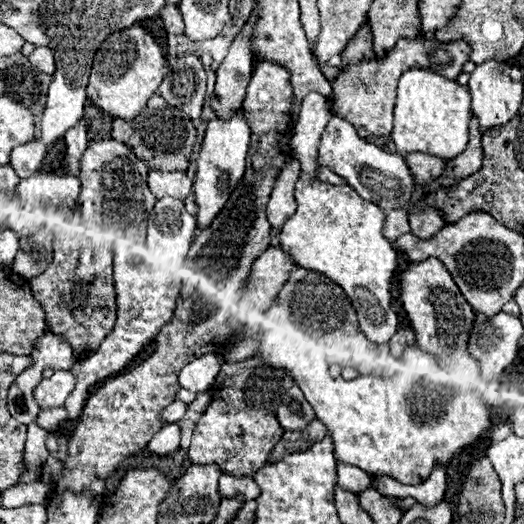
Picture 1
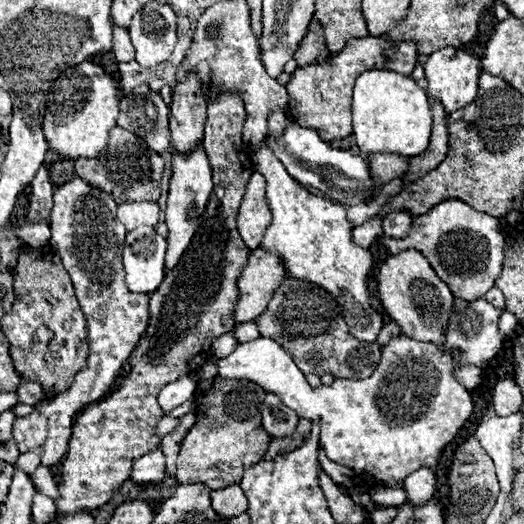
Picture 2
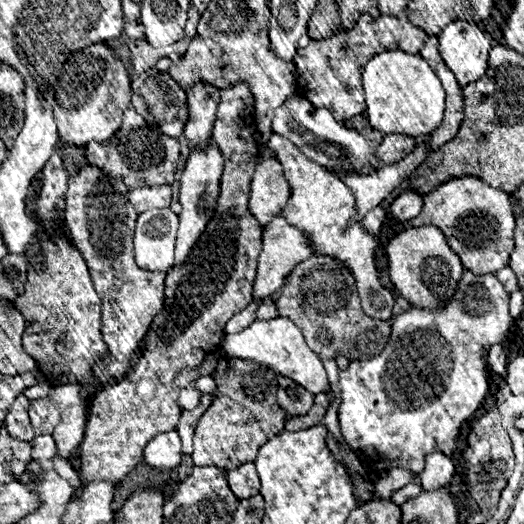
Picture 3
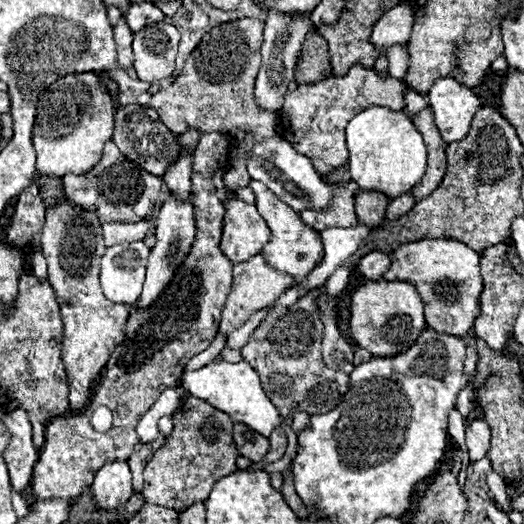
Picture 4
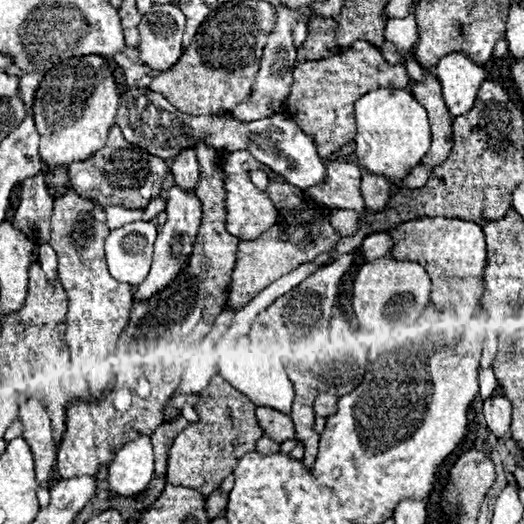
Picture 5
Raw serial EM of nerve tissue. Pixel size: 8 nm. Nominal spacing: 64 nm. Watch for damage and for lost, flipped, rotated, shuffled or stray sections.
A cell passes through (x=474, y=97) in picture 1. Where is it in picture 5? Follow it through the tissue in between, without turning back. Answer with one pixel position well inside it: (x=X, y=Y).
(x=461, y=77)

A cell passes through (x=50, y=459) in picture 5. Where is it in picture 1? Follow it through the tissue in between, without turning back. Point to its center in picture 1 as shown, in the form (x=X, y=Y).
(x=115, y=195)

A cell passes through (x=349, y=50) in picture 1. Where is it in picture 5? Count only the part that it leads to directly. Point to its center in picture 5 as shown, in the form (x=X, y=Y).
(x=322, y=32)

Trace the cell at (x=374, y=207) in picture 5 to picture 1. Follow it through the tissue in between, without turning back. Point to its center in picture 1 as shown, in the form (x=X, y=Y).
(x=425, y=168)

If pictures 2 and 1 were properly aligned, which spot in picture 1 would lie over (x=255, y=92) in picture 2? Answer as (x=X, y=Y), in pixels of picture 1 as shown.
(x=298, y=80)

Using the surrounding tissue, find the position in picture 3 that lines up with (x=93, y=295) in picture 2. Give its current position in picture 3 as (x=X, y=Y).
(x=107, y=275)

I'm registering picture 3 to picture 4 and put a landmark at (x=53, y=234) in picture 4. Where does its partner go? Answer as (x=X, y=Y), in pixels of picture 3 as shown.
(x=80, y=210)

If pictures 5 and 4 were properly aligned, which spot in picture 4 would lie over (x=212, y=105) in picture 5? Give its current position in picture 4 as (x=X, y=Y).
(x=206, y=125)

